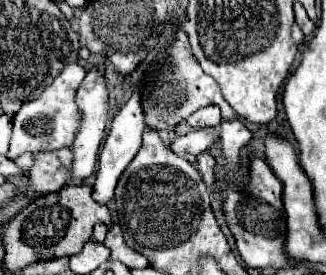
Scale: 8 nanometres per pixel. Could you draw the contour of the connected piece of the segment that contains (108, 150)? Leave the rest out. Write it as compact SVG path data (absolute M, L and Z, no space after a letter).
M142 82L136 84L130 100L124 104L124 108L112 120L110 134L106 138L102 152L100 152L100 168L98 168L96 182L94 182L94 200L100 202L100 204L110 202L110 198L114 196L114 188L116 188L120 174L126 170L126 166L132 162L132 158L136 156L136 152L142 146L142 132L146 130L146 122L144 122L144 116L142 116L142 90L140 88L142 88Z

